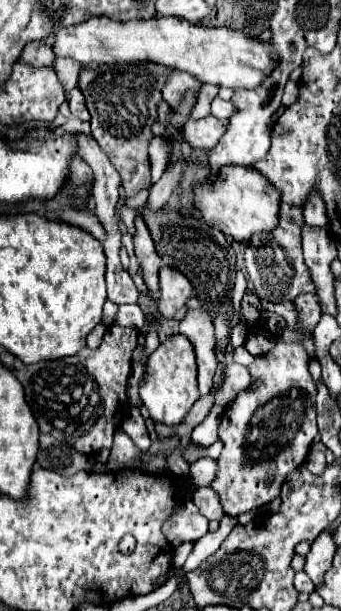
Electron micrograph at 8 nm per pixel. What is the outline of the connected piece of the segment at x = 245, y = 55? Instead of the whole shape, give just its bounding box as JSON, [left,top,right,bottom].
[53,17,279,91]

